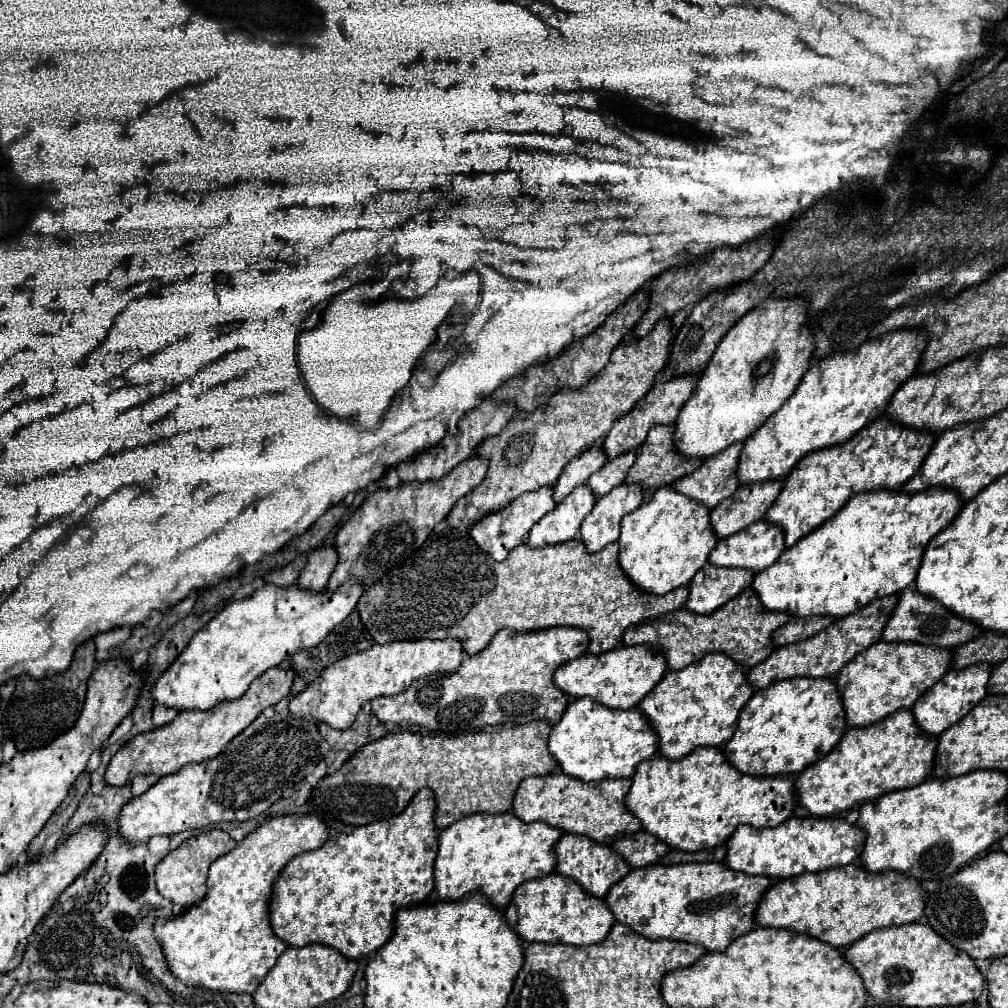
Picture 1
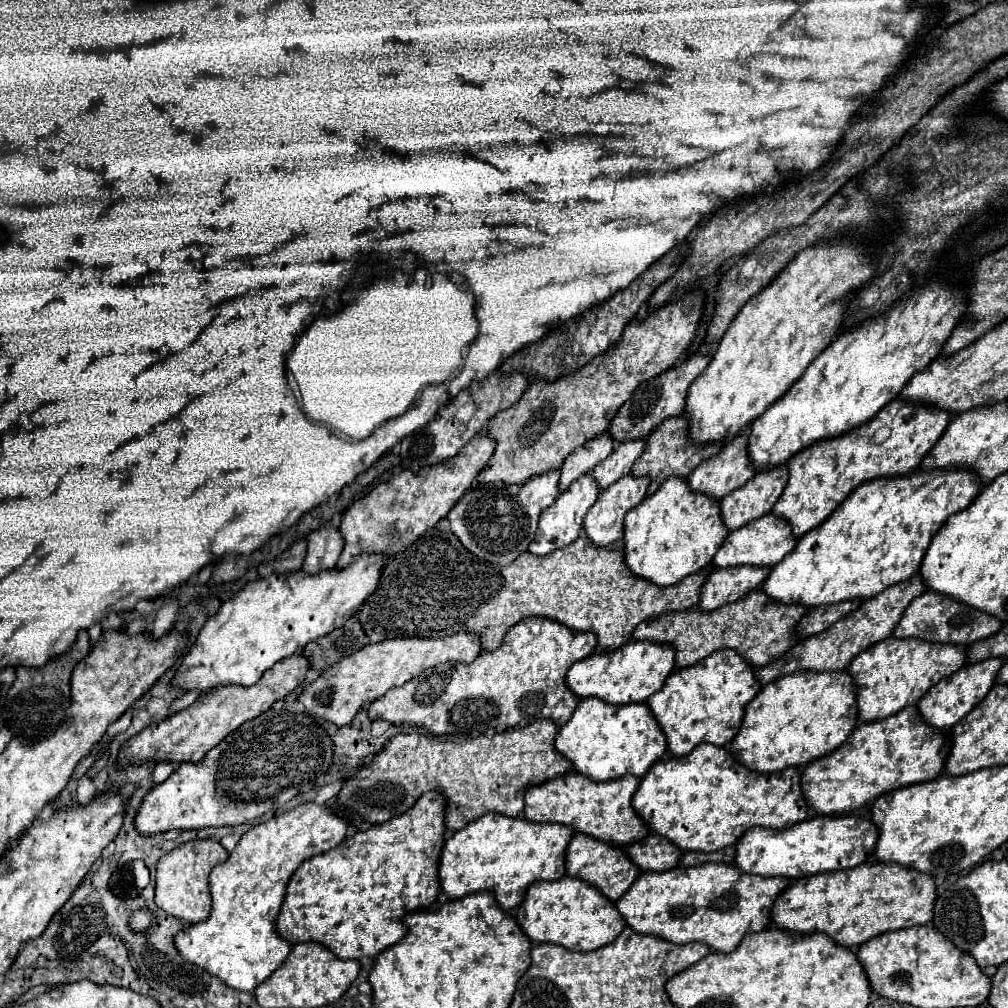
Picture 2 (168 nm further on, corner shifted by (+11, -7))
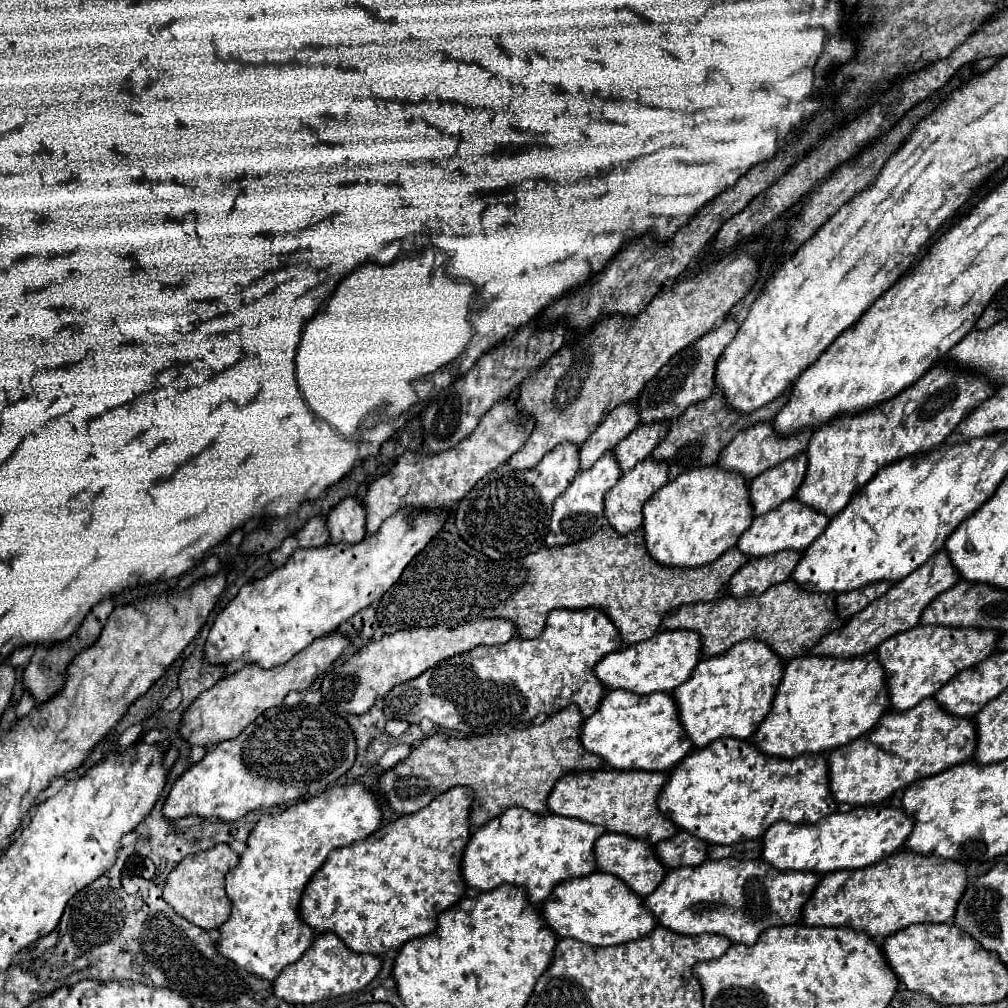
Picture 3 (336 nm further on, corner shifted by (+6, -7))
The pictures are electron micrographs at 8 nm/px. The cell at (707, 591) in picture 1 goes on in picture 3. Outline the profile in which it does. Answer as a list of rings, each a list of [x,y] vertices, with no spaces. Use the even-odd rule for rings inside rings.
[[[773,553],[771,557],[759,557],[759,561],[749,561],[747,565],[743,565],[731,579],[731,587],[729,593],[735,597],[747,597],[747,595],[757,595],[767,591],[767,587],[779,583],[779,581],[787,581],[795,569],[795,565],[799,563],[801,553]]]

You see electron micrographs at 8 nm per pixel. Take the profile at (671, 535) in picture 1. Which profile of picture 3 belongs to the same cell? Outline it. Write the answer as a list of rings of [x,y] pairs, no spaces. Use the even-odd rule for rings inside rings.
[[[717,463],[707,469],[685,471],[675,481],[669,481],[643,507],[643,529],[649,555],[667,567],[701,567],[713,563],[727,549],[735,547],[743,531],[747,531],[753,523],[755,515],[751,513],[751,501],[747,501],[747,489],[749,483],[741,477],[741,473],[727,471]]]

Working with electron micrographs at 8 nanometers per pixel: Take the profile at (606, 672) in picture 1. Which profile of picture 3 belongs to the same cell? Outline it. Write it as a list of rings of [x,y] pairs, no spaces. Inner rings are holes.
[[[675,629],[675,631],[661,631],[647,641],[627,645],[625,649],[605,655],[599,661],[599,665],[595,665],[595,675],[607,689],[625,689],[639,695],[649,695],[655,691],[671,693],[675,687],[679,687],[691,677],[699,661],[701,661],[699,633],[689,629]]]

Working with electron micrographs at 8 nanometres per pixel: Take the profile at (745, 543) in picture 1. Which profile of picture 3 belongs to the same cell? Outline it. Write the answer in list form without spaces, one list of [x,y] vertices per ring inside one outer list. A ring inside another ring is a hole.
[[[793,497],[791,501],[783,501],[779,509],[773,509],[771,513],[765,513],[763,517],[755,517],[753,525],[741,535],[737,547],[749,557],[765,557],[765,555],[785,551],[785,549],[805,551],[825,531],[827,523],[829,523],[827,515],[819,513],[813,507],[807,507],[805,503]]]

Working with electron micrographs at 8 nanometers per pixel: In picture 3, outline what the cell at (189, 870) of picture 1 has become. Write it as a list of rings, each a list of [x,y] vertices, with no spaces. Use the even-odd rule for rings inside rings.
[[[219,843],[209,851],[189,855],[169,873],[163,889],[163,897],[181,917],[191,921],[193,925],[205,931],[215,931],[231,915],[231,901],[225,893],[225,875],[237,863],[239,863],[239,855],[225,843]]]

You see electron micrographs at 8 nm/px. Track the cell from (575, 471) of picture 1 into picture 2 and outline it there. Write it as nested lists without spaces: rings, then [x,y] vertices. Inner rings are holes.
[[[608,433],[598,435],[596,439],[588,441],[586,445],[582,445],[580,449],[576,449],[574,453],[570,453],[560,469],[560,491],[566,491],[570,483],[574,483],[580,475],[590,473],[600,461],[604,461],[610,451],[614,449],[614,441]]]

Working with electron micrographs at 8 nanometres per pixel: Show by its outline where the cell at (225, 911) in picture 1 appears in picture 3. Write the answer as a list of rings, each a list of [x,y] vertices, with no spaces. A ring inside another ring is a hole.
[[[361,783],[333,787],[309,801],[291,805],[281,813],[261,815],[259,823],[249,833],[247,851],[241,855],[239,865],[227,873],[227,895],[233,903],[233,911],[231,919],[219,927],[219,953],[231,959],[237,967],[247,969],[249,973],[255,973],[269,981],[273,981],[287,965],[299,961],[301,955],[315,941],[315,931],[299,917],[299,901],[305,891],[305,885],[315,875],[315,871],[321,869],[321,865],[333,849],[347,847],[355,841],[367,839],[371,833],[379,829],[381,821],[383,813],[379,799],[371,789],[363,787]]]

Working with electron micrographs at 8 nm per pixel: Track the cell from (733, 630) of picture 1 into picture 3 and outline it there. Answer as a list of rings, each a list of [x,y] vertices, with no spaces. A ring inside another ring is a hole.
[[[783,581],[755,597],[721,597],[709,603],[691,603],[663,617],[663,629],[691,629],[701,635],[703,657],[715,657],[739,641],[765,641],[781,659],[789,661],[807,655],[827,633],[841,629],[845,619],[835,609],[837,593],[811,593],[795,581]]]

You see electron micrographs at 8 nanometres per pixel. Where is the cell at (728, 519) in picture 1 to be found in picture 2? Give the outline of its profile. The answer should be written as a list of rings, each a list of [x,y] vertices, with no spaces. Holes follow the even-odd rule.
[[[780,465],[756,475],[738,491],[732,491],[720,499],[720,517],[728,531],[736,531],[772,511],[788,481],[788,467]]]

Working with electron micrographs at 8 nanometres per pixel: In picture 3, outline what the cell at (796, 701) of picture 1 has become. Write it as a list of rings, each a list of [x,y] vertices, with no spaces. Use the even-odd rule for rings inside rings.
[[[875,651],[849,659],[797,657],[789,661],[773,707],[753,735],[753,743],[759,751],[783,759],[829,751],[867,733],[889,709],[889,689]]]

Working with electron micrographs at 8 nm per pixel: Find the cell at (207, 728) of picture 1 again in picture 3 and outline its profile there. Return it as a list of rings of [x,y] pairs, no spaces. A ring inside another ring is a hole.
[[[335,631],[327,637],[317,637],[303,653],[297,653],[285,665],[277,665],[275,669],[259,669],[259,665],[245,665],[243,669],[231,673],[229,677],[221,679],[209,691],[205,691],[199,699],[183,715],[181,735],[191,745],[205,745],[213,747],[221,741],[237,737],[241,729],[253,723],[263,711],[269,707],[279,707],[289,691],[303,691],[307,689],[321,673],[329,669],[329,665],[349,647],[349,637]]]

